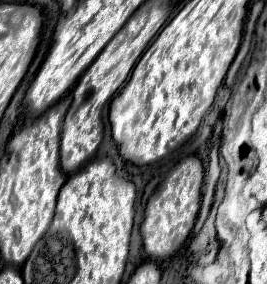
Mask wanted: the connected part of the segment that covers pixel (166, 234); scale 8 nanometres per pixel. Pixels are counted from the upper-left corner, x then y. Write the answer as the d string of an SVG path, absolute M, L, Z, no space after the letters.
M189 155L167 173L167 177L159 183L155 193L149 197L145 207L145 219L141 225L141 235L143 235L143 249L151 259L163 259L173 255L191 235L201 205L203 171L205 169L201 159Z

